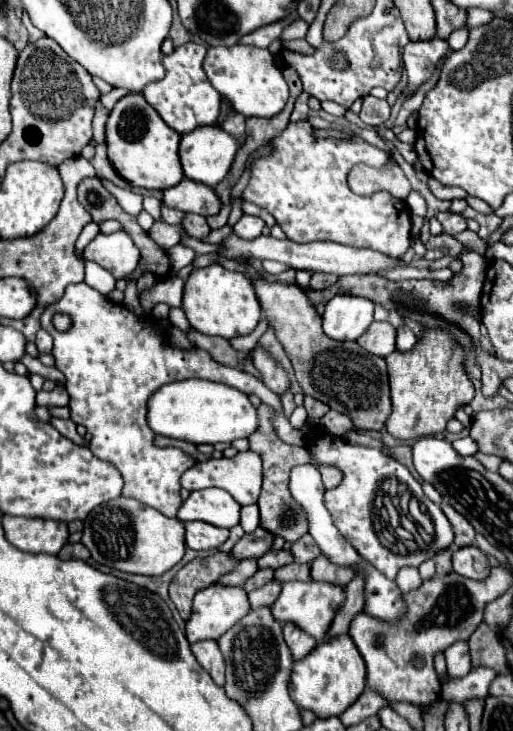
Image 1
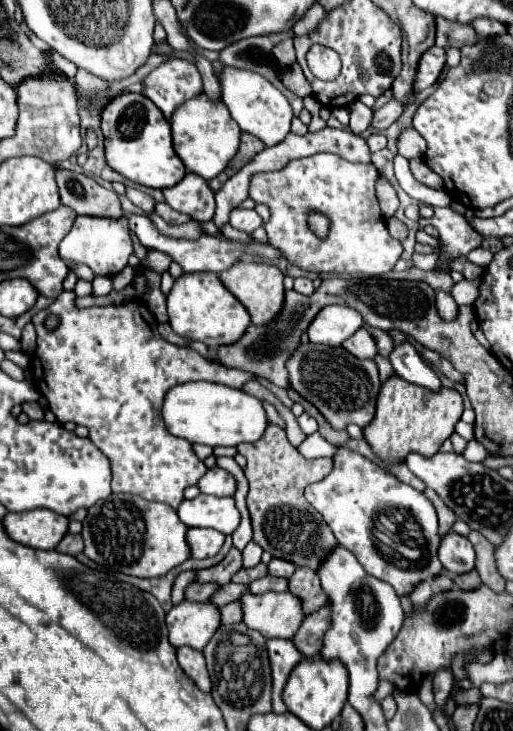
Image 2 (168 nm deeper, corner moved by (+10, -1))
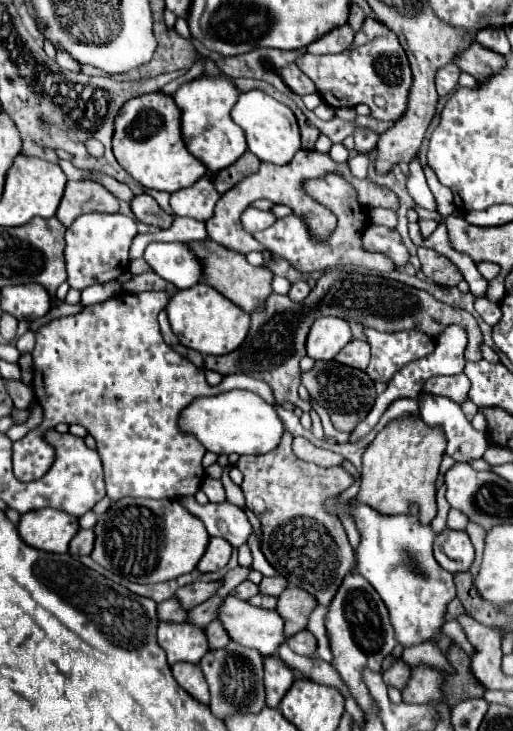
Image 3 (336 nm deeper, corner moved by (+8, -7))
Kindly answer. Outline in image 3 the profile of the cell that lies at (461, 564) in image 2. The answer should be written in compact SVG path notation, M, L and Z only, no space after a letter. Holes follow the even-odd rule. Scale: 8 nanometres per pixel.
M446 527L434 537L434 557L450 573L468 571L474 561L474 547L468 533Z

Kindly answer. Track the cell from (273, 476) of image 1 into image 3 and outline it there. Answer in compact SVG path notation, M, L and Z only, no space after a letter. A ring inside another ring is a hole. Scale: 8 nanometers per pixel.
M284 433L280 445L266 455L242 455L236 461L236 467L244 475L244 481L240 487L246 497L246 507L252 509L262 523L264 557L292 587L300 587L300 589L308 591L320 605L328 607L330 601L334 599L338 587L342 585L342 579L350 573L350 569L354 565L354 551L348 543L348 537L346 537L346 531L344 531L340 519L334 513L330 513L324 507L324 503L326 503L326 499L336 497L342 491L346 491L354 483L354 475L342 467L324 469L314 463L300 461L292 451L290 433Z

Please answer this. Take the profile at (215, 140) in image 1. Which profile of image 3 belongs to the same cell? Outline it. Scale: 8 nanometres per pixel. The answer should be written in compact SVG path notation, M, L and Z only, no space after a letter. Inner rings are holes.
M204 73L188 83L182 83L174 93L174 101L182 111L182 133L188 151L196 159L200 159L212 173L230 167L248 149L244 129L238 127L230 117L230 109L236 105L238 95L240 91L236 89L234 81L224 73L220 75Z

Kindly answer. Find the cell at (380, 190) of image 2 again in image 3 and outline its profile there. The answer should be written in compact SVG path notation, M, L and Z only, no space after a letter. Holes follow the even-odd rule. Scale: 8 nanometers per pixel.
M370 225L366 229L366 233L362 235L362 247L376 253L386 253L386 257L390 257L390 261L394 261L396 267L404 267L410 257L400 233L382 225Z

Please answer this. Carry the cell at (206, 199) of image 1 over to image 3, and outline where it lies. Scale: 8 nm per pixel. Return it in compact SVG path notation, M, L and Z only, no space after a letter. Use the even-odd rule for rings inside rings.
M202 177L192 187L176 191L170 197L170 205L174 215L186 215L198 221L206 221L212 217L218 199L220 195L214 189L212 181L208 177Z

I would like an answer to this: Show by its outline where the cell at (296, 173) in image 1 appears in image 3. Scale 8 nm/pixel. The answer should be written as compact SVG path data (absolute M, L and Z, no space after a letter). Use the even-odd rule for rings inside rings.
M332 173L332 175L326 175L322 179L306 181L306 191L310 197L314 197L316 201L320 201L322 205L326 205L328 209L332 209L336 213L338 223L336 223L334 235L330 235L326 241L316 241L316 239L312 239L310 231L306 229L306 221L302 221L302 217L288 215L288 217L278 219L266 231L254 233L254 237L272 255L286 259L292 267L296 267L304 273L326 271L326 269L336 269L336 267L344 267L344 265L348 265L344 269L364 269L364 271L378 271L378 273L388 273L394 269L394 263L386 255L368 253L362 249L362 233L370 225L370 209L364 207L362 203L358 203L356 193L348 181L344 181L342 177Z

